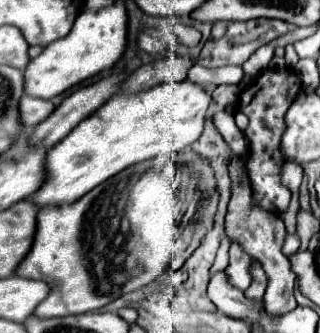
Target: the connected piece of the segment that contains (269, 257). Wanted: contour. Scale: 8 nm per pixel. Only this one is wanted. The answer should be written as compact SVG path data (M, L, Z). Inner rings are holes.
M248 176L240 182L232 182L230 188L230 202L228 202L228 212L224 218L224 230L226 236L232 242L238 242L242 248L248 250L250 256L258 258L262 262L262 268L268 276L268 286L264 292L264 306L268 312L272 314L282 314L282 312L290 312L298 306L296 298L294 298L294 272L290 270L290 262L288 258L282 254L282 242L286 236L286 228L284 222L276 216L276 214L266 214L266 210L262 210L258 204L254 204L254 196L252 196L252 186Z

